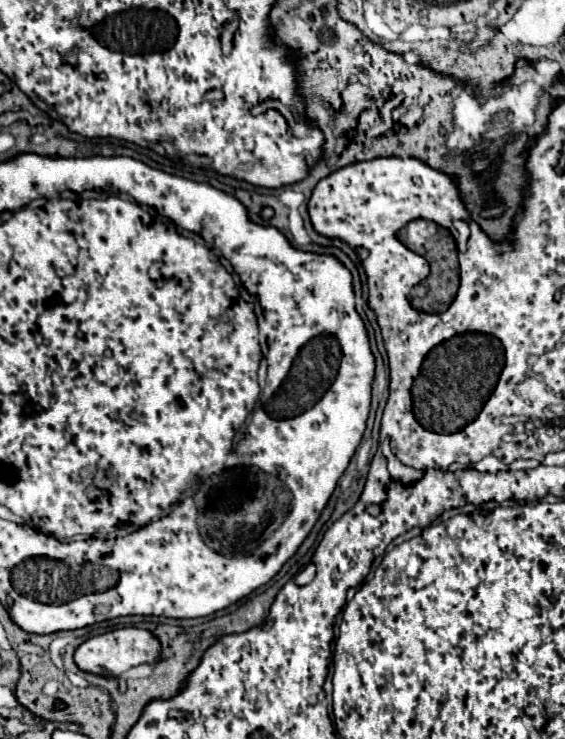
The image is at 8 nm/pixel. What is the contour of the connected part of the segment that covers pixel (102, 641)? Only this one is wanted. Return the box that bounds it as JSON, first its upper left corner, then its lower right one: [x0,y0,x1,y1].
[74,628,161,676]

